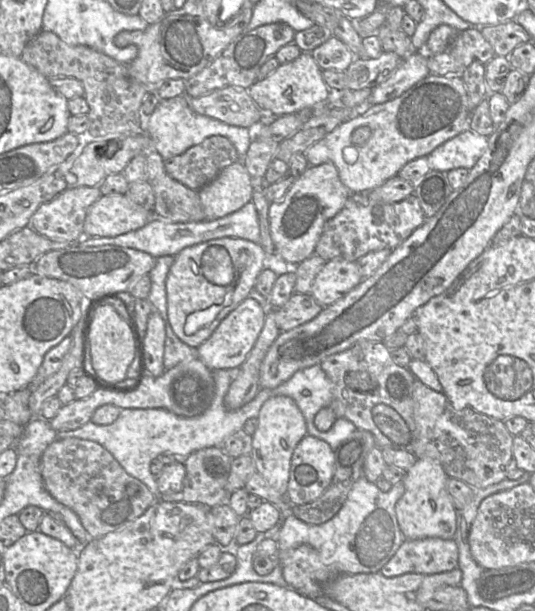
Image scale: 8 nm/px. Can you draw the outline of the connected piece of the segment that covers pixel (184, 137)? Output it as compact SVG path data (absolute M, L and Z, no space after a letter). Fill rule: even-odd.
M185 94L168 100L160 100L153 113L146 118L146 132L151 140L151 148L158 152L164 160L184 153L208 137L220 135L231 141L242 161L254 137L254 129L228 125L194 112L190 108L189 98Z

